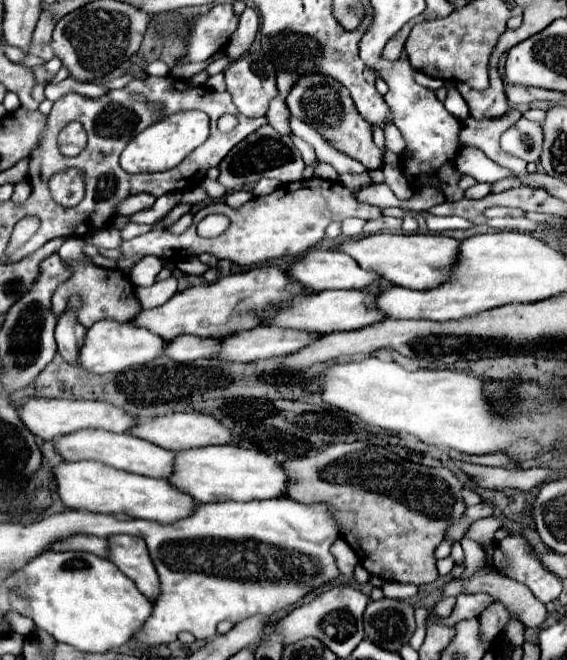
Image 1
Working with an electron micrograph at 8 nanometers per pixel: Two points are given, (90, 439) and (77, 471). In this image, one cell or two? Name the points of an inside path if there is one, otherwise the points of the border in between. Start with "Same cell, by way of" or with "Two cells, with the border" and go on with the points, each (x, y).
Two cells, with the border (65, 461), (96, 461), (102, 464), (106, 464), (106, 466), (117, 468), (118, 470), (134, 473), (135, 475), (142, 475), (150, 478), (160, 479)

